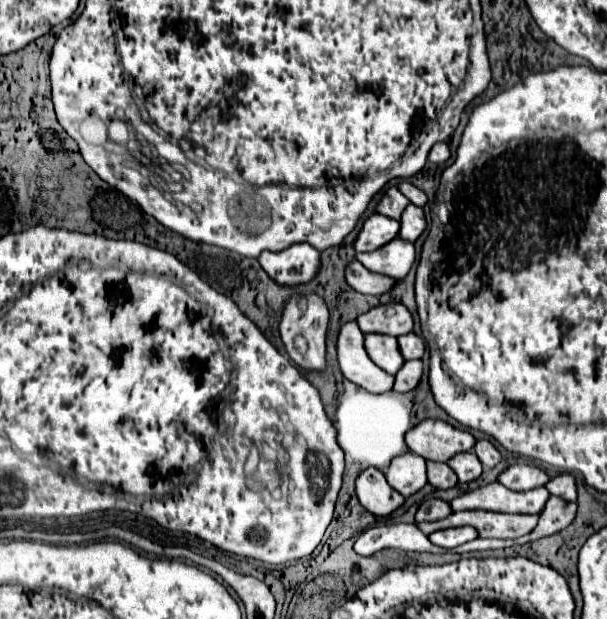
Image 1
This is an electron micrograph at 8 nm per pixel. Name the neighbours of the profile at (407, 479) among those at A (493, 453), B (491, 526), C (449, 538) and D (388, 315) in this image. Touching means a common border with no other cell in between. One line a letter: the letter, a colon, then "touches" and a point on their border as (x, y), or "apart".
A: apart
B: apart
C: apart
D: apart

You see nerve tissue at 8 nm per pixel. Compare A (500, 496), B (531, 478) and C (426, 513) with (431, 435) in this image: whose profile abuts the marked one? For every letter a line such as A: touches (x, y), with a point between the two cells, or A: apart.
A: apart
B: apart
C: apart

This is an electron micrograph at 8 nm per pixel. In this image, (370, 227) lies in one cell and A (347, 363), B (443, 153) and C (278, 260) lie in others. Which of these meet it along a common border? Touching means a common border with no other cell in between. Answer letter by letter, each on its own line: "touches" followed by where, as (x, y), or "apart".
A: apart
B: apart
C: apart

